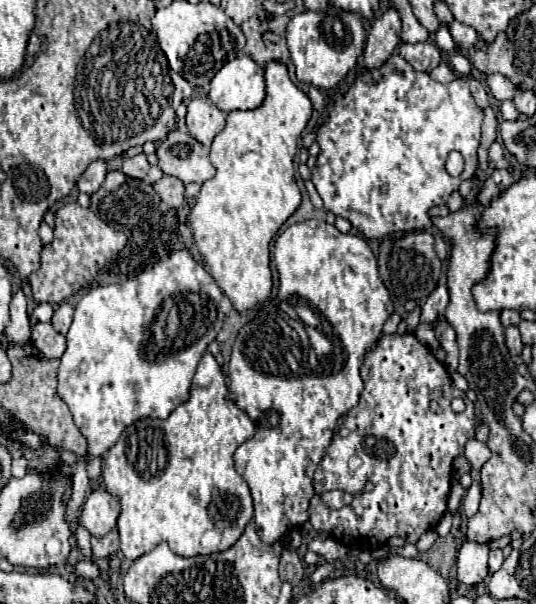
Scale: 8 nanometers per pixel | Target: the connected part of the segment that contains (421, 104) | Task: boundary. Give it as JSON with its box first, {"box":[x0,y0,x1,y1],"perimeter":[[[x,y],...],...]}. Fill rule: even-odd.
{"box":[312,53,482,239],"perimeter":[[[394,53],[382,69],[358,77],[348,93],[336,101],[328,121],[318,129],[316,143],[320,145],[320,155],[312,171],[312,183],[316,185],[324,207],[334,215],[348,219],[352,227],[368,239],[422,231],[432,227],[430,209],[444,205],[464,177],[474,175],[478,167],[476,151],[480,145],[480,127],[482,109],[474,103],[466,79],[460,77],[450,83],[438,83]],[[450,151],[460,151],[466,161],[460,177],[450,177],[444,169]]]}

